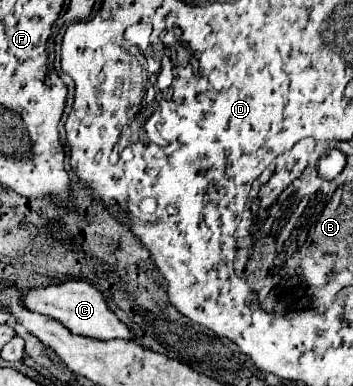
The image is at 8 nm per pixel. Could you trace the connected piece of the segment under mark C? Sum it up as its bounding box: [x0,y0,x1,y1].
[21,281,131,339]

